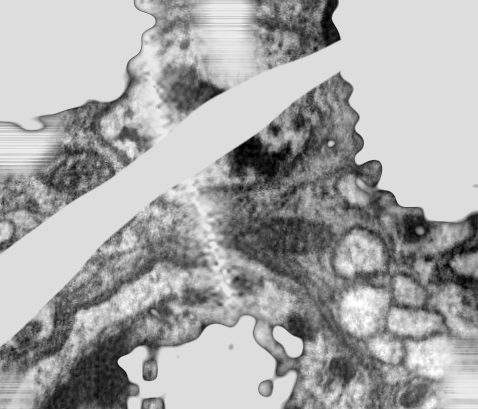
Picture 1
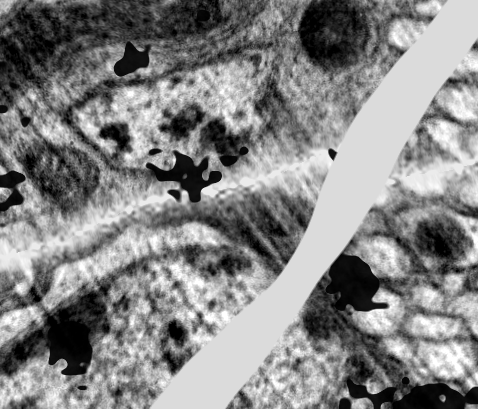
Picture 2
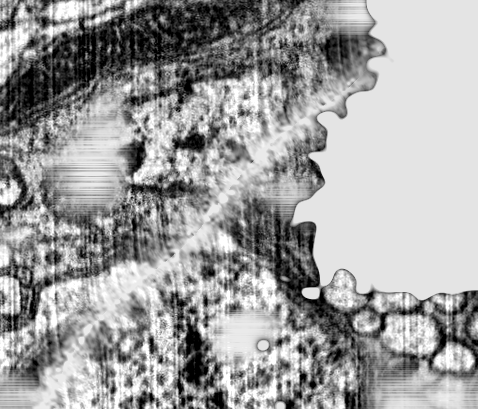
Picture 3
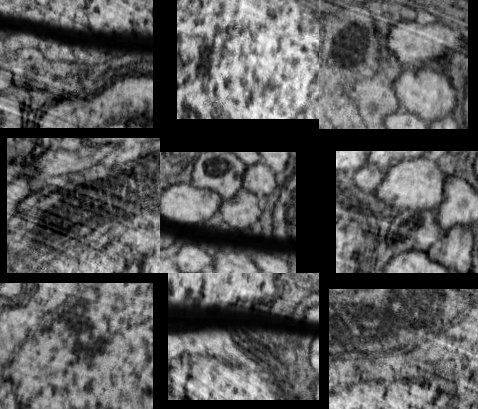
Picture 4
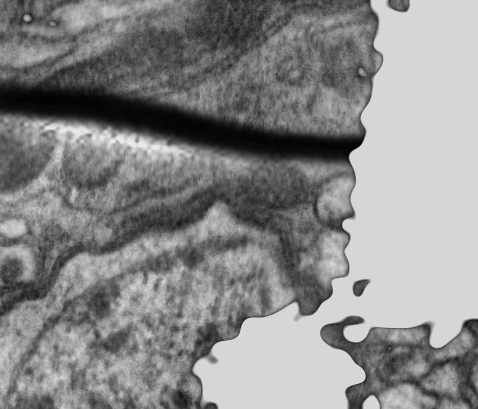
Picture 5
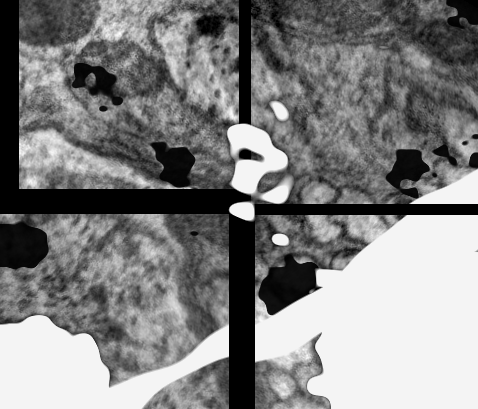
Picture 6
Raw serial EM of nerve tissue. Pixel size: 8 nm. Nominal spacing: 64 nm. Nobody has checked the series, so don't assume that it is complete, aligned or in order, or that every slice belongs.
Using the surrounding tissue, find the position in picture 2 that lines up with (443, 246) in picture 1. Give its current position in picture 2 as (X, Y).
(474, 258)

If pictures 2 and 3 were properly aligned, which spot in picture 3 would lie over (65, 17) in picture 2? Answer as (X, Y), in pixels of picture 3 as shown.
(100, 46)

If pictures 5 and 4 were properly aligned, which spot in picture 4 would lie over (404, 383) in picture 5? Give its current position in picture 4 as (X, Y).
(409, 251)

